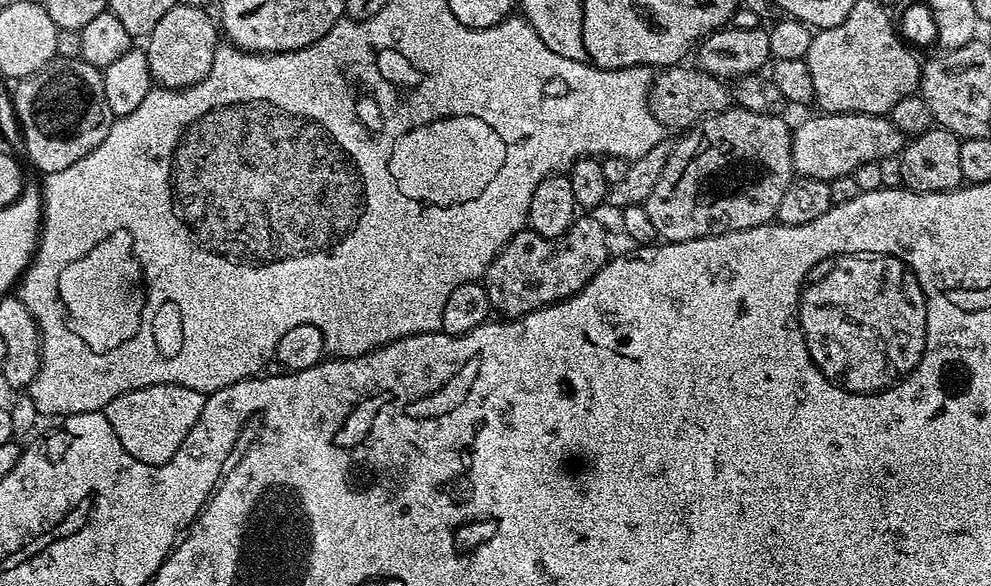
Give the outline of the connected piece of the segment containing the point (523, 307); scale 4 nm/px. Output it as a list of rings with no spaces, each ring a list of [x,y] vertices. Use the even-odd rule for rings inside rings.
[[[577,215],[570,230],[566,230],[566,234],[562,234],[558,238],[542,238],[542,234],[531,230],[514,234],[514,238],[510,238],[510,242],[506,242],[506,246],[497,254],[494,262],[490,262],[487,272],[482,277],[484,289],[492,303],[493,313],[501,312],[499,314],[501,317],[517,320],[518,317],[530,314],[534,310],[542,310],[546,306],[578,295],[594,278],[594,274],[598,274],[598,270],[602,270],[602,266],[610,259],[608,232],[604,229],[603,222],[595,220],[592,216],[595,215]]]

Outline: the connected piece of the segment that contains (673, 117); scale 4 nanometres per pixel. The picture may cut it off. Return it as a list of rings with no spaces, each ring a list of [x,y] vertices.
[[[673,66],[655,73],[652,88],[648,91],[648,105],[651,113],[665,129],[687,130],[699,120],[714,113],[725,112],[733,107],[734,92],[725,81],[701,72],[697,67]]]

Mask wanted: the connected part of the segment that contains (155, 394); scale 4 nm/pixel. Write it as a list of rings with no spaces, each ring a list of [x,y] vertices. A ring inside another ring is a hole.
[[[164,383],[120,394],[110,400],[103,413],[119,444],[131,457],[146,465],[162,465],[177,453],[191,427],[201,417],[206,400],[203,392],[177,383]]]

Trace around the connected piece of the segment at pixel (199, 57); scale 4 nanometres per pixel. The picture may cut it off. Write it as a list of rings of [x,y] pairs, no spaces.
[[[178,2],[158,21],[158,26],[146,38],[148,65],[153,81],[162,88],[189,88],[202,82],[214,66],[214,54],[221,43],[217,21],[208,8],[186,6]]]

